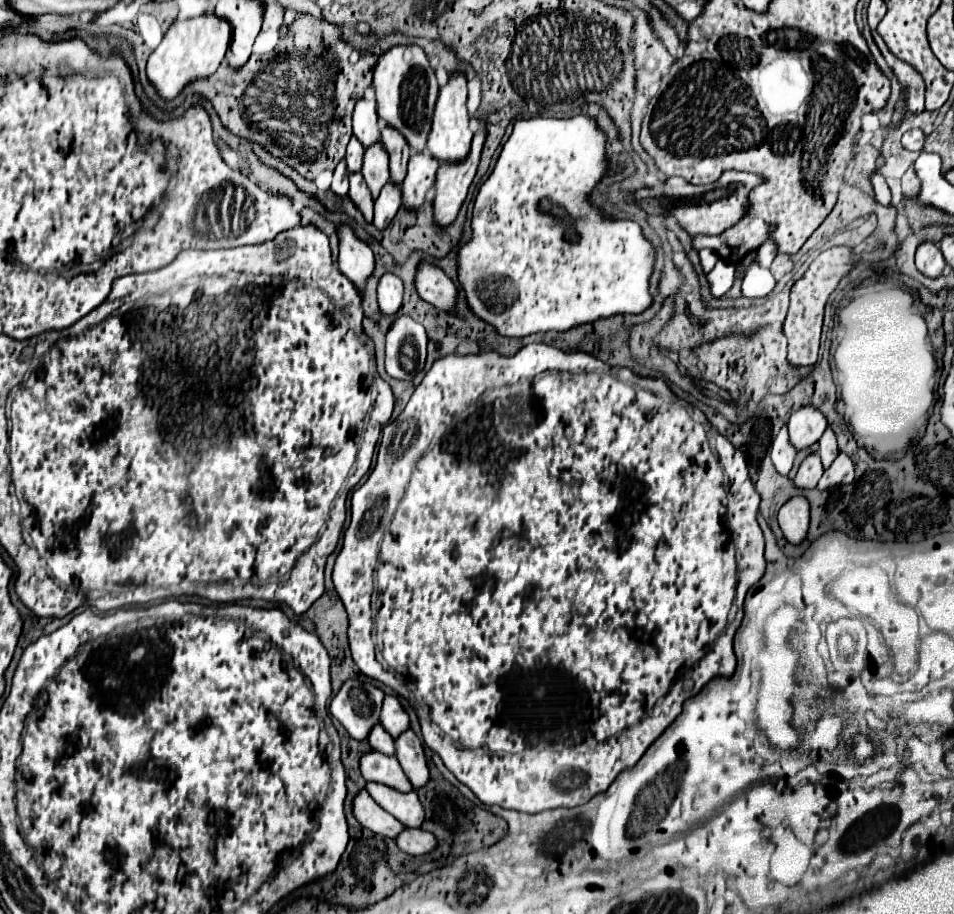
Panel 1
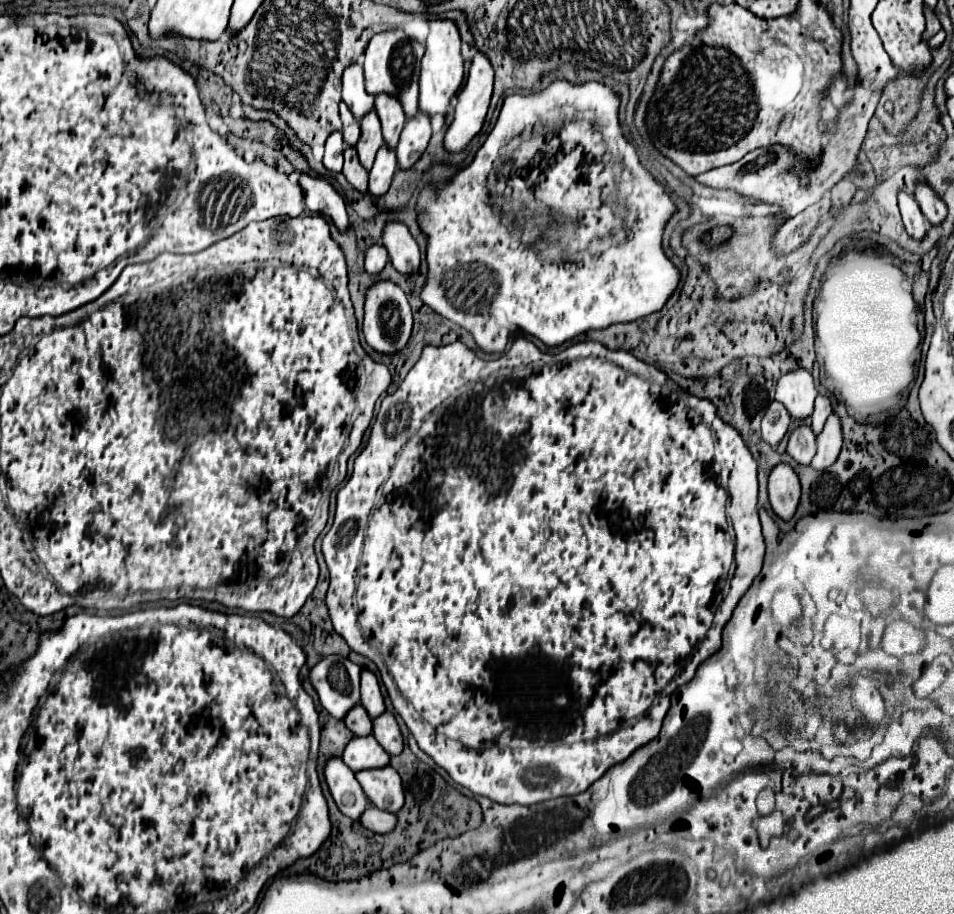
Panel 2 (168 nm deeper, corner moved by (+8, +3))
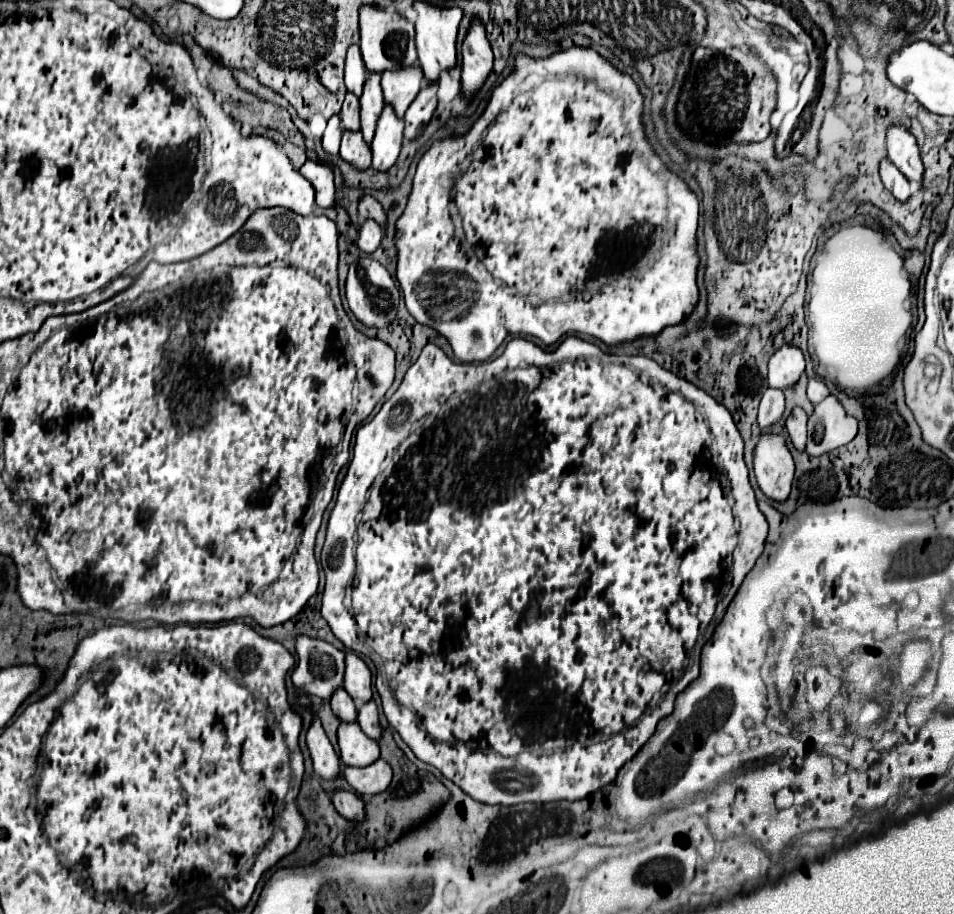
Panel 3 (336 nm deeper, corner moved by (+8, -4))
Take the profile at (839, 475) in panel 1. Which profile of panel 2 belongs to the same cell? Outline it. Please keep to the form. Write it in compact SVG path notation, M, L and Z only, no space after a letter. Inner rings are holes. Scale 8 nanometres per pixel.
M833 411L827 421L823 431L817 435L817 455L813 457L813 467L815 469L827 469L837 453L841 451L841 443L843 443L843 433L841 433L841 419L839 415Z

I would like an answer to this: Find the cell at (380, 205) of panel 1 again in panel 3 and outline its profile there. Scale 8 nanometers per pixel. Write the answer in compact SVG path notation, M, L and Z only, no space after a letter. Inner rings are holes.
M385 106L379 116L373 146L371 146L373 168L377 172L387 172L397 162L401 144L403 144L403 120L399 120L393 114L393 110Z

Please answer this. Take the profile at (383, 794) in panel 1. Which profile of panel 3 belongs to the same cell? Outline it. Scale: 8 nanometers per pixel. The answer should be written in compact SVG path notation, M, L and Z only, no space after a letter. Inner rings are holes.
M381 758L365 768L345 766L343 772L345 772L345 780L361 796L375 796L375 794L385 792L385 788L389 788L389 780L393 778L389 764Z

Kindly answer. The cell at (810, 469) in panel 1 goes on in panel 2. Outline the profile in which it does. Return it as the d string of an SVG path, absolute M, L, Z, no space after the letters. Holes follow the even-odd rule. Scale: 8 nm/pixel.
M797 425L789 433L789 443L787 443L787 453L803 465L809 465L811 459L815 457L815 435L809 425Z

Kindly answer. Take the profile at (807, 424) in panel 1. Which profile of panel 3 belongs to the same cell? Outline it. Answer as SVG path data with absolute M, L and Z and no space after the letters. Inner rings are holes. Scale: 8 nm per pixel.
M783 346L769 360L769 386L791 390L805 372L805 356L795 346Z

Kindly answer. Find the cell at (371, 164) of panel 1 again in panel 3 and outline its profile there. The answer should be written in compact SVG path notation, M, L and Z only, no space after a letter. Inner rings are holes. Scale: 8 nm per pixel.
M369 74L361 96L361 134L367 146L373 142L373 128L377 128L377 116L381 116L381 108L385 106L379 80L379 74Z

